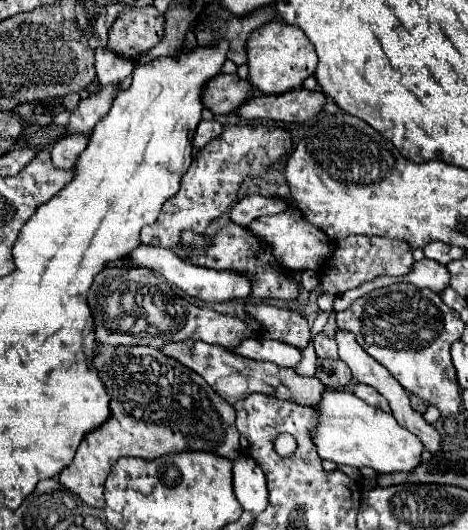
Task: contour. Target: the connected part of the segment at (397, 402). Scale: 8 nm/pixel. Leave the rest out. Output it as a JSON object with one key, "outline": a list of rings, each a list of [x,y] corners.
{"outline":[[[337,330],[335,340],[337,340],[337,344],[339,344],[339,356],[341,356],[341,360],[347,362],[347,366],[351,368],[353,378],[355,378],[357,382],[361,382],[361,384],[369,384],[369,386],[377,388],[377,390],[389,400],[389,406],[391,406],[391,410],[393,410],[395,420],[397,420],[401,426],[405,426],[407,430],[411,430],[413,434],[417,434],[417,438],[423,442],[425,450],[429,450],[431,454],[437,454],[437,452],[443,448],[443,436],[441,436],[419,412],[415,412],[415,410],[409,406],[409,394],[395,382],[395,378],[393,378],[379,362],[373,362],[373,358],[369,358],[369,354],[365,354],[365,350],[357,344],[357,340],[353,338],[353,334],[343,332],[343,330]]]}

